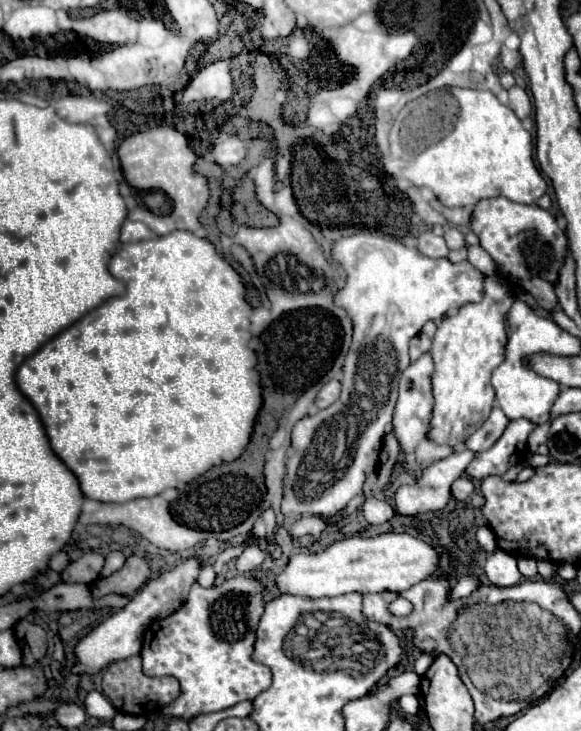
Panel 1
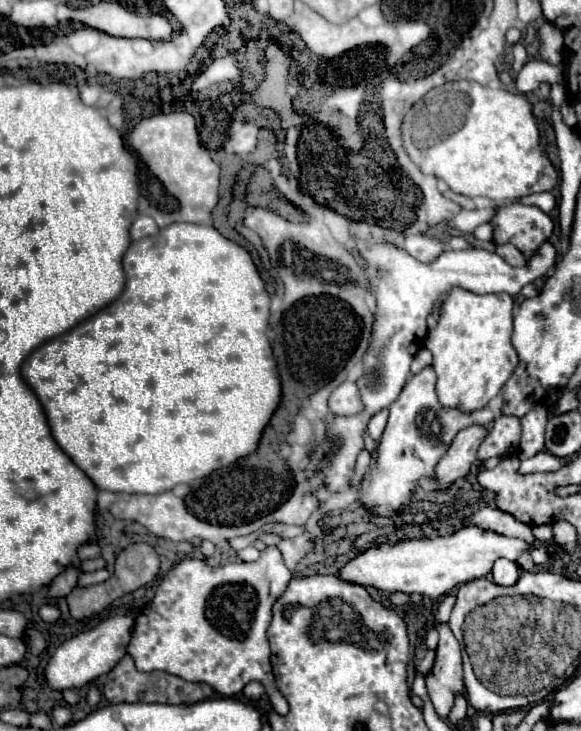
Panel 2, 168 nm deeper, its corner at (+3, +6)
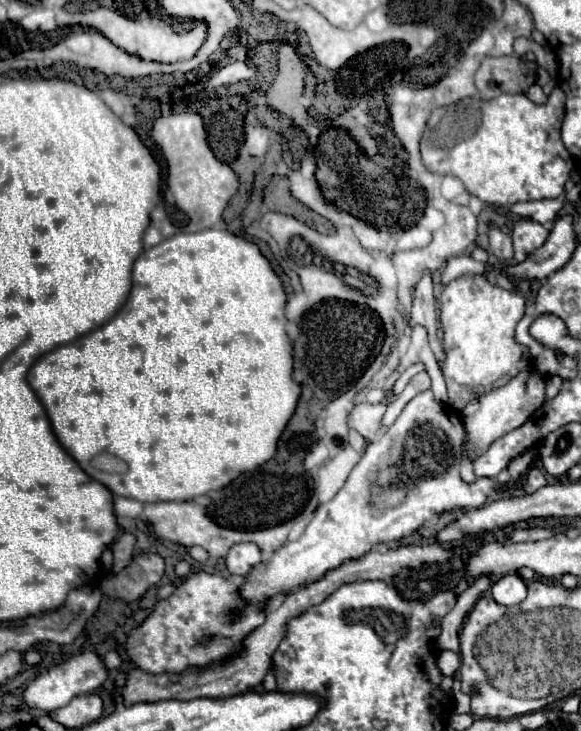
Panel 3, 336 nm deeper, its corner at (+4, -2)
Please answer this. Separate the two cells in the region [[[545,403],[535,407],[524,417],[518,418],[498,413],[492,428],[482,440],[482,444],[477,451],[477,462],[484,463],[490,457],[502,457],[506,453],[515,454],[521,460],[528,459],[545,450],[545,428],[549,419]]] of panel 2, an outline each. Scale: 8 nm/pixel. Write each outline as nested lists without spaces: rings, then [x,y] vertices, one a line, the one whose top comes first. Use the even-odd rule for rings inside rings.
[[[545,403],[535,407],[520,418],[522,436],[516,456],[521,460],[528,459],[545,450],[545,428],[549,419]]]
[[[498,413],[488,430],[477,451],[477,462],[484,463],[490,457],[502,457],[506,453],[517,454],[522,436],[520,418]]]

